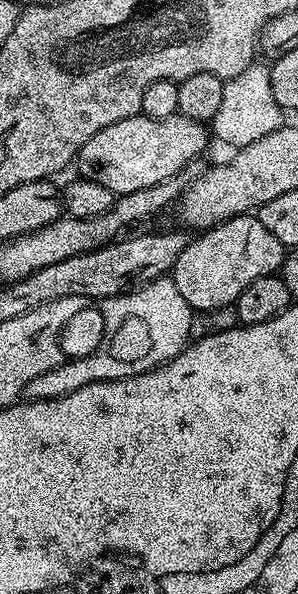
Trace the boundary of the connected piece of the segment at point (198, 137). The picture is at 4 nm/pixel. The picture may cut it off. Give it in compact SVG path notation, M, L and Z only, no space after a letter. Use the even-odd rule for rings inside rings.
M140 112L89 136L77 155L78 173L97 184L105 184L105 188L117 196L137 192L152 184L161 184L161 180L169 180L169 176L196 161L207 146L207 138L209 142L208 127L197 120L189 120L184 114L153 120Z

